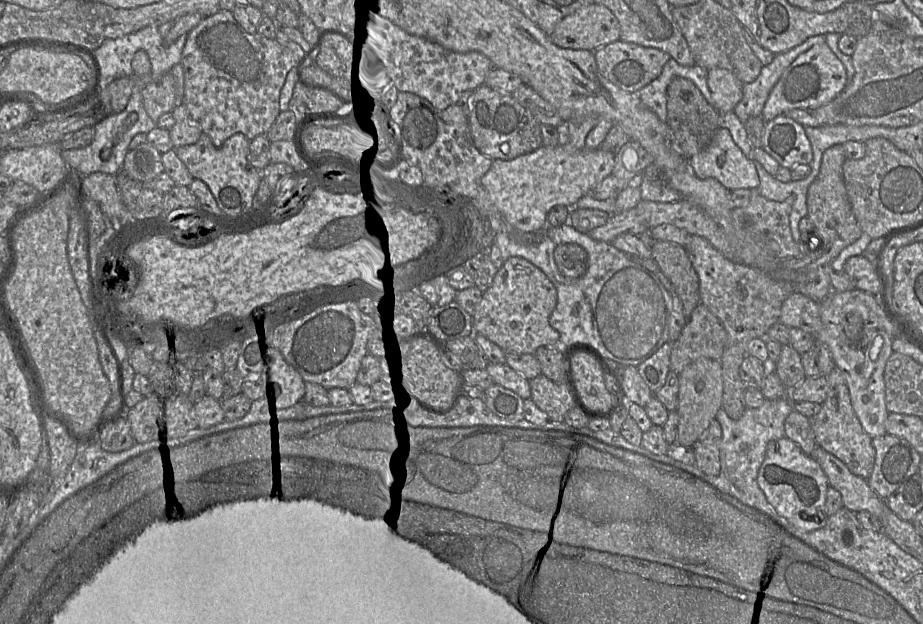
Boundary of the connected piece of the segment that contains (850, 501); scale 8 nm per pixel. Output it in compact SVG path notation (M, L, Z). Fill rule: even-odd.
M816 447L809 456L821 466L828 478L829 485L840 492L845 508L854 513L867 511L881 521L886 501L876 494L867 480L853 474L841 460L821 447Z

